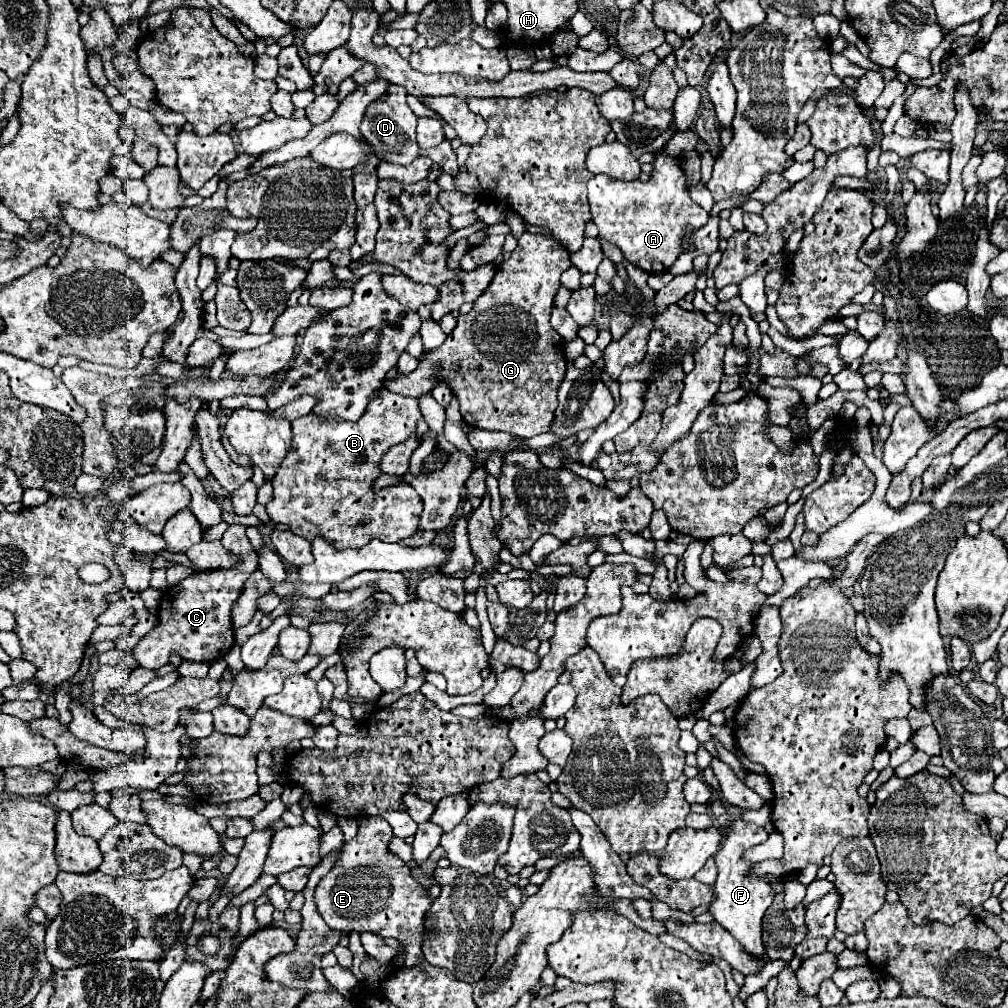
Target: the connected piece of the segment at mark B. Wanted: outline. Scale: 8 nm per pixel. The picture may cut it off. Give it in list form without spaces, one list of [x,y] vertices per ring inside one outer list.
[[[380,389],[370,397],[366,413],[356,423],[340,417],[324,419],[314,413],[294,419],[292,445],[272,479],[274,499],[266,505],[270,519],[288,525],[308,541],[322,535],[336,549],[364,547],[372,539],[398,543],[414,535],[422,513],[422,499],[414,489],[406,481],[378,493],[372,487],[382,475],[378,461],[386,449],[406,441],[416,431],[420,417],[416,399]]]

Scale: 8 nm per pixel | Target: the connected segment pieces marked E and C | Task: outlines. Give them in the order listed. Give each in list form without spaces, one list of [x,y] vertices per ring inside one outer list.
[[[360,817],[358,819],[358,833],[356,833],[356,837],[352,839],[352,841],[348,841],[348,843],[342,843],[342,847],[340,847],[340,857],[338,857],[338,861],[334,863],[334,867],[320,879],[320,883],[318,883],[318,887],[316,887],[316,905],[318,905],[318,913],[322,915],[322,919],[326,921],[326,925],[328,927],[332,927],[334,931],[340,931],[340,933],[346,933],[346,935],[350,935],[352,931],[356,931],[356,933],[364,933],[364,931],[370,931],[370,933],[376,933],[376,935],[380,935],[382,939],[388,939],[388,937],[394,937],[394,939],[398,939],[400,941],[400,951],[396,953],[396,957],[394,957],[394,965],[398,967],[398,969],[412,969],[412,967],[416,967],[418,963],[422,963],[422,937],[424,937],[424,915],[428,913],[428,909],[432,907],[432,903],[434,903],[434,899],[430,897],[430,893],[428,893],[428,897],[426,897],[426,889],[412,877],[412,873],[410,873],[410,867],[398,857],[398,855],[394,855],[394,853],[390,853],[390,849],[388,849],[388,843],[390,843],[390,839],[392,839],[392,827],[388,825],[388,821],[384,821],[382,817]]]
[[[230,525],[222,537],[222,545],[224,549],[234,553],[240,563],[232,569],[194,573],[172,587],[168,593],[164,593],[158,613],[160,623],[134,647],[134,657],[138,659],[140,667],[160,669],[168,663],[170,653],[178,653],[186,661],[210,663],[224,657],[232,649],[234,629],[230,621],[230,611],[234,601],[242,593],[244,581],[250,577],[250,573],[254,573],[254,569],[258,569],[258,555],[252,551],[244,525]]]

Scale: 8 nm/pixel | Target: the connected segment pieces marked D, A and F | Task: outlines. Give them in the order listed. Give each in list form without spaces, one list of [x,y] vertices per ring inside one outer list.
[[[388,85],[384,99],[378,99],[366,107],[364,119],[360,123],[360,133],[364,139],[380,153],[382,161],[408,165],[418,157],[418,143],[416,143],[416,115],[406,103],[408,91],[400,85]]]
[[[662,149],[656,153],[652,167],[662,169],[662,173],[652,171],[648,183],[618,181],[608,175],[592,177],[588,181],[588,201],[592,219],[600,229],[600,239],[614,243],[624,253],[626,261],[644,269],[646,273],[664,273],[686,251],[684,243],[692,245],[692,233],[706,225],[708,211],[690,199],[680,159],[664,153]]]
[[[736,819],[724,833],[724,841],[720,849],[716,851],[716,867],[718,867],[718,879],[714,883],[714,891],[718,893],[718,899],[714,905],[710,905],[710,913],[714,915],[716,923],[720,923],[734,939],[742,943],[742,947],[748,953],[754,953],[756,957],[764,957],[764,945],[762,945],[762,917],[766,909],[774,901],[774,891],[770,887],[770,881],[766,877],[752,877],[750,867],[752,863],[742,859],[742,853],[754,845],[760,845],[768,839],[768,833],[764,827],[758,827],[754,823],[746,823],[742,819]]]

